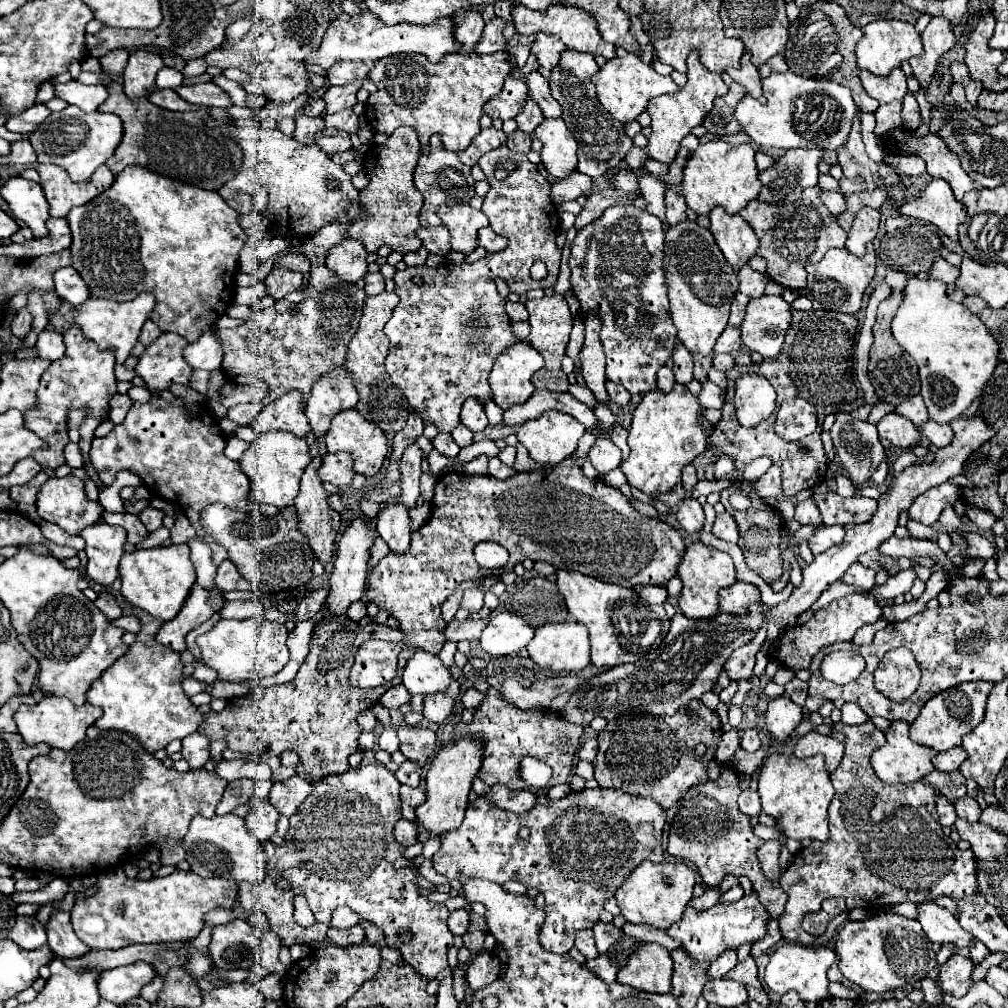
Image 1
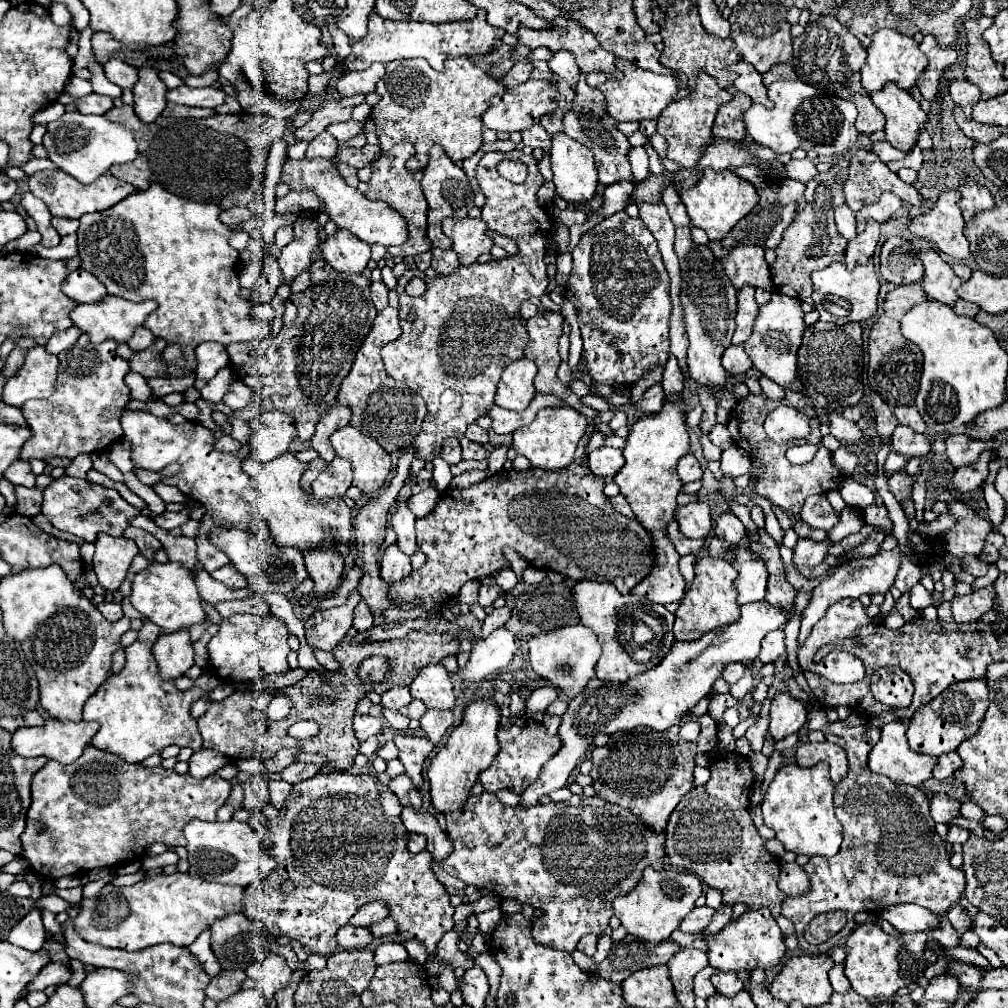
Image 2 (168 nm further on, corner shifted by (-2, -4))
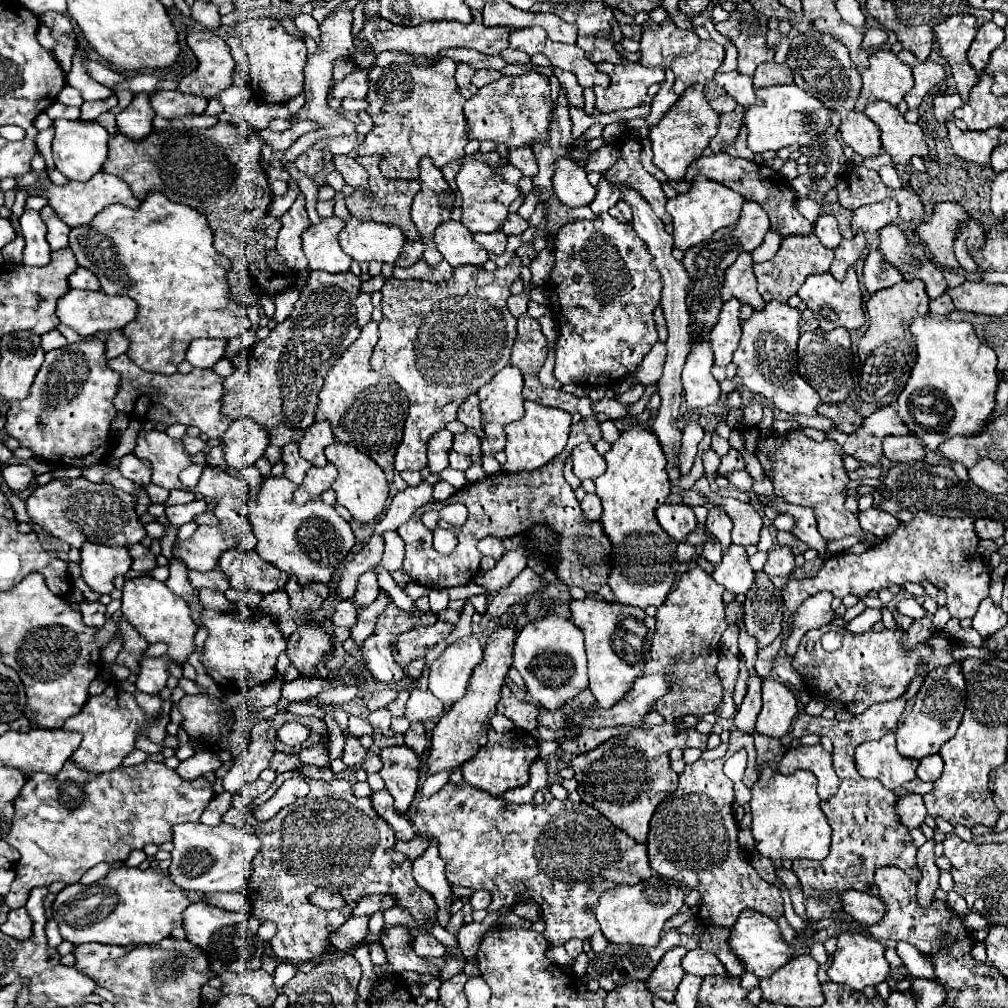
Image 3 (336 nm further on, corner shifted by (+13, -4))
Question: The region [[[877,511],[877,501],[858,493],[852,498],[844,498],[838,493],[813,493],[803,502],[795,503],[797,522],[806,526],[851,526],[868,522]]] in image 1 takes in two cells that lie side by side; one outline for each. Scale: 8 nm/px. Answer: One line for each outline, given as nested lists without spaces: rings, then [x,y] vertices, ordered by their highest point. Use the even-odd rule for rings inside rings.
[[[813,493],[824,526],[851,526],[868,522],[877,511],[877,501],[858,493],[844,498],[838,493]]]
[[[813,498],[803,502],[795,503],[795,516],[797,522],[806,526],[811,524],[812,526],[818,526],[823,524],[821,514],[818,513],[818,507],[816,506]]]

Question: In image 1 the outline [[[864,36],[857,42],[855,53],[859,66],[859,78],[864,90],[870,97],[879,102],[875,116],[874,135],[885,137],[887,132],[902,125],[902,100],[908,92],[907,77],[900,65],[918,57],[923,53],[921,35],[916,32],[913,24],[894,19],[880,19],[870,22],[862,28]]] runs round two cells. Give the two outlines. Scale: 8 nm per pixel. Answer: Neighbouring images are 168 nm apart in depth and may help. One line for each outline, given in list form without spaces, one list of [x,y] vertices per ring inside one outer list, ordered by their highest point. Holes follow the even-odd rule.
[[[880,19],[870,22],[862,28],[864,36],[857,42],[855,53],[859,69],[867,70],[875,76],[887,76],[902,62],[918,57],[923,53],[921,35],[913,24],[894,19]]]
[[[896,68],[887,76],[875,76],[867,70],[859,69],[859,78],[864,90],[879,102],[875,116],[874,135],[885,137],[887,132],[902,125],[902,100],[908,92],[907,77],[901,68]]]

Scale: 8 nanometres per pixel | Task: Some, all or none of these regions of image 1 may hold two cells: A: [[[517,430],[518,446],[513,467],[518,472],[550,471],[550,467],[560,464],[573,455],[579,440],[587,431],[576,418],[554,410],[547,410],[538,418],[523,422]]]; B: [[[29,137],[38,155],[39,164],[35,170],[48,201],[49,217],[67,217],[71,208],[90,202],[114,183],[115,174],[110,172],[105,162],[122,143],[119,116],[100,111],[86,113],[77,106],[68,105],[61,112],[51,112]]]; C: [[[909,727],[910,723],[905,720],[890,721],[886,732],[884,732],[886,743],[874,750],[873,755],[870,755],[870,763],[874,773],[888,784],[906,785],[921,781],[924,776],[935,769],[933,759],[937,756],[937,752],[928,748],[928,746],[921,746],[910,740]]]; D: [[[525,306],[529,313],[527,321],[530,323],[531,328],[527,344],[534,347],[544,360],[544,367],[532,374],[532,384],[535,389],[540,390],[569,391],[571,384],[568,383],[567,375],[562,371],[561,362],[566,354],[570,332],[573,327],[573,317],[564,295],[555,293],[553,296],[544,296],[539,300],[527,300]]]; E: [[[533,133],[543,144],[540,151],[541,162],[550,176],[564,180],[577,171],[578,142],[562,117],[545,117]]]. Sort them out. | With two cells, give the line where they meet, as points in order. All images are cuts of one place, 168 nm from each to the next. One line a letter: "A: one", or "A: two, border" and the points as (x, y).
A: two, border (518, 443), (524, 446), (528, 454), (535, 461), (549, 467)
B: two, border (39, 164), (53, 163), (59, 165), (76, 182), (87, 179), (100, 165), (104, 165)
C: one
D: one
E: one

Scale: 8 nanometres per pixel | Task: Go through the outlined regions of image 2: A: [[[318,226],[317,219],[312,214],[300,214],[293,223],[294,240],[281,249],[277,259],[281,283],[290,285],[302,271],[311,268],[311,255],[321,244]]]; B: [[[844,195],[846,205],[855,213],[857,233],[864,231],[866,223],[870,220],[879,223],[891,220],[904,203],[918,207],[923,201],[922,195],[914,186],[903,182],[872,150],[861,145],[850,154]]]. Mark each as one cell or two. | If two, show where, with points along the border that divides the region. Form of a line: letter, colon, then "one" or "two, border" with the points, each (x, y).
A: one
B: two, border (903, 203), (897, 195), (890, 191), (884, 191), (872, 203), (864, 205), (855, 213)

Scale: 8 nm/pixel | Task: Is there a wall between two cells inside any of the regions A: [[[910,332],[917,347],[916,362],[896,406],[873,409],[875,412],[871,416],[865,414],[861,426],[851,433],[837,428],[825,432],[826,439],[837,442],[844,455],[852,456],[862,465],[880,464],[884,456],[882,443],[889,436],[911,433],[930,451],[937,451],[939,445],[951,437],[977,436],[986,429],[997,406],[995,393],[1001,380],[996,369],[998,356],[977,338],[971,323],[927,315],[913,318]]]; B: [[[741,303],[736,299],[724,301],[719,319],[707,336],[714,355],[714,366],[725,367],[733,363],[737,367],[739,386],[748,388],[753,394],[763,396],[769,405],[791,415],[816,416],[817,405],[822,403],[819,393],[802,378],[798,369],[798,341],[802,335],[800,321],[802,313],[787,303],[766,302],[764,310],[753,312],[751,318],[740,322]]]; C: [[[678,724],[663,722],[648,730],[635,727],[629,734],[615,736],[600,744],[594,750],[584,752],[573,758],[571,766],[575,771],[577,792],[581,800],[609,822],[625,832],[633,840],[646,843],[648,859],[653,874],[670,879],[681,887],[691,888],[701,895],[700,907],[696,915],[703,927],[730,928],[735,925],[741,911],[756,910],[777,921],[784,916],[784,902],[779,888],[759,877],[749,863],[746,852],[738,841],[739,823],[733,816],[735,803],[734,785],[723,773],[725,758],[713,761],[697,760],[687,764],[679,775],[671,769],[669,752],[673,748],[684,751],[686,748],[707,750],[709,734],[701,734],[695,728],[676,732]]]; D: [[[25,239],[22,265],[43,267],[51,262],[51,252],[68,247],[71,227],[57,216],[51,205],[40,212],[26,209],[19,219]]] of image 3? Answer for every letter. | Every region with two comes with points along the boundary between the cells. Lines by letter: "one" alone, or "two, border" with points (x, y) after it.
A: two, border (895, 406), (896, 414), (910, 432)
B: two, border (741, 322), (741, 334), (732, 354), (732, 362)
C: two, border (678, 775), (677, 785), (674, 790), (669, 792), (654, 809), (649, 821), (646, 842)
D: two, border (40, 212), (40, 218), (46, 228), (45, 239), (52, 250)

